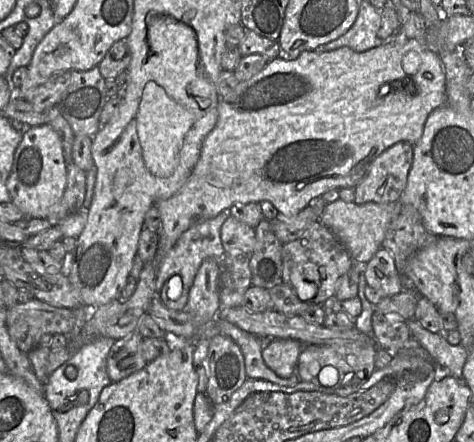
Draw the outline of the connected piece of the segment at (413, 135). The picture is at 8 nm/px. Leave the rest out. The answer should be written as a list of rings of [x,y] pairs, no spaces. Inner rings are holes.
[[[393,35],[391,38],[389,38],[388,40],[385,41],[384,44],[378,46],[378,47],[374,47],[372,49],[369,49],[367,51],[363,51],[363,52],[356,52],[354,50],[352,50],[349,47],[340,47],[338,49],[332,50],[332,51],[324,51],[324,52],[320,52],[317,50],[307,50],[307,51],[303,51],[296,59],[293,60],[287,60],[287,59],[283,59],[280,57],[277,57],[271,61],[268,61],[268,64],[260,71],[258,72],[256,75],[254,75],[252,78],[250,78],[248,81],[244,81],[244,82],[239,82],[239,84],[236,86],[236,88],[234,89],[234,91],[232,93],[230,93],[229,95],[226,96],[220,96],[219,97],[219,101],[218,101],[218,121],[216,126],[214,127],[214,129],[206,136],[202,148],[201,148],[201,153],[200,153],[200,157],[190,175],[190,177],[187,179],[187,181],[185,182],[185,184],[183,185],[183,187],[179,190],[179,192],[177,194],[175,194],[174,196],[168,198],[168,199],[164,199],[164,200],[160,200],[157,201],[154,206],[156,206],[158,208],[158,211],[160,213],[161,216],[161,220],[162,220],[162,227],[160,228],[159,232],[158,232],[158,237],[159,237],[159,243],[158,243],[158,248],[157,248],[157,252],[155,255],[155,258],[153,259],[152,262],[150,263],[146,263],[144,264],[144,267],[140,273],[140,276],[137,280],[137,285],[136,285],[136,289],[135,292],[133,293],[133,295],[125,302],[120,301],[119,299],[115,299],[105,305],[99,306],[97,308],[94,309],[90,309],[89,311],[89,315],[86,319],[86,321],[84,322],[84,325],[82,327],[81,333],[80,335],[75,338],[74,340],[69,342],[69,345],[67,348],[61,349],[61,350],[56,350],[56,351],[51,351],[50,355],[49,355],[49,361],[48,361],[48,374],[51,375],[58,367],[60,367],[62,364],[64,364],[70,357],[71,355],[73,355],[74,352],[76,352],[79,347],[84,344],[85,342],[88,342],[92,339],[95,338],[99,338],[99,337],[108,337],[108,338],[112,338],[114,340],[118,340],[118,339],[122,339],[125,337],[128,337],[129,335],[131,335],[132,333],[137,331],[137,327],[138,327],[138,323],[140,321],[140,318],[145,314],[148,313],[148,308],[152,302],[152,300],[154,299],[154,297],[156,296],[156,290],[155,290],[155,282],[156,282],[156,276],[157,276],[157,271],[158,271],[158,266],[161,263],[161,261],[163,260],[163,258],[165,257],[165,255],[169,252],[169,250],[174,246],[174,244],[176,243],[176,241],[178,240],[178,238],[181,236],[181,234],[183,232],[185,232],[186,230],[188,230],[191,225],[196,222],[197,220],[202,220],[202,219],[211,219],[216,217],[220,212],[229,209],[233,204],[235,203],[250,203],[250,202],[254,202],[254,203],[260,203],[262,201],[269,201],[271,202],[275,208],[278,210],[280,217],[281,218],[290,218],[295,216],[298,212],[300,212],[302,209],[304,209],[305,207],[307,207],[311,201],[320,198],[325,192],[333,190],[333,189],[342,189],[342,188],[354,188],[365,176],[367,169],[369,167],[369,165],[371,164],[371,162],[378,157],[382,152],[386,151],[388,148],[390,148],[391,146],[395,145],[398,142],[408,142],[412,145],[415,145],[418,143],[418,141],[420,140],[422,133],[423,133],[423,128],[425,125],[425,122],[429,116],[429,114],[434,111],[436,108],[444,105],[447,101],[447,94],[446,94],[446,76],[445,76],[445,69],[444,69],[444,65],[441,62],[441,59],[439,58],[439,56],[437,55],[437,53],[433,50],[431,50],[425,43],[418,41],[416,39],[409,39],[404,37],[403,35]],[[396,82],[400,82],[403,83],[402,84],[402,88],[401,89],[397,89],[396,88]],[[383,83],[391,83],[392,87],[391,87],[391,92],[388,95],[385,96],[381,96],[379,95],[379,87],[383,84]]]

